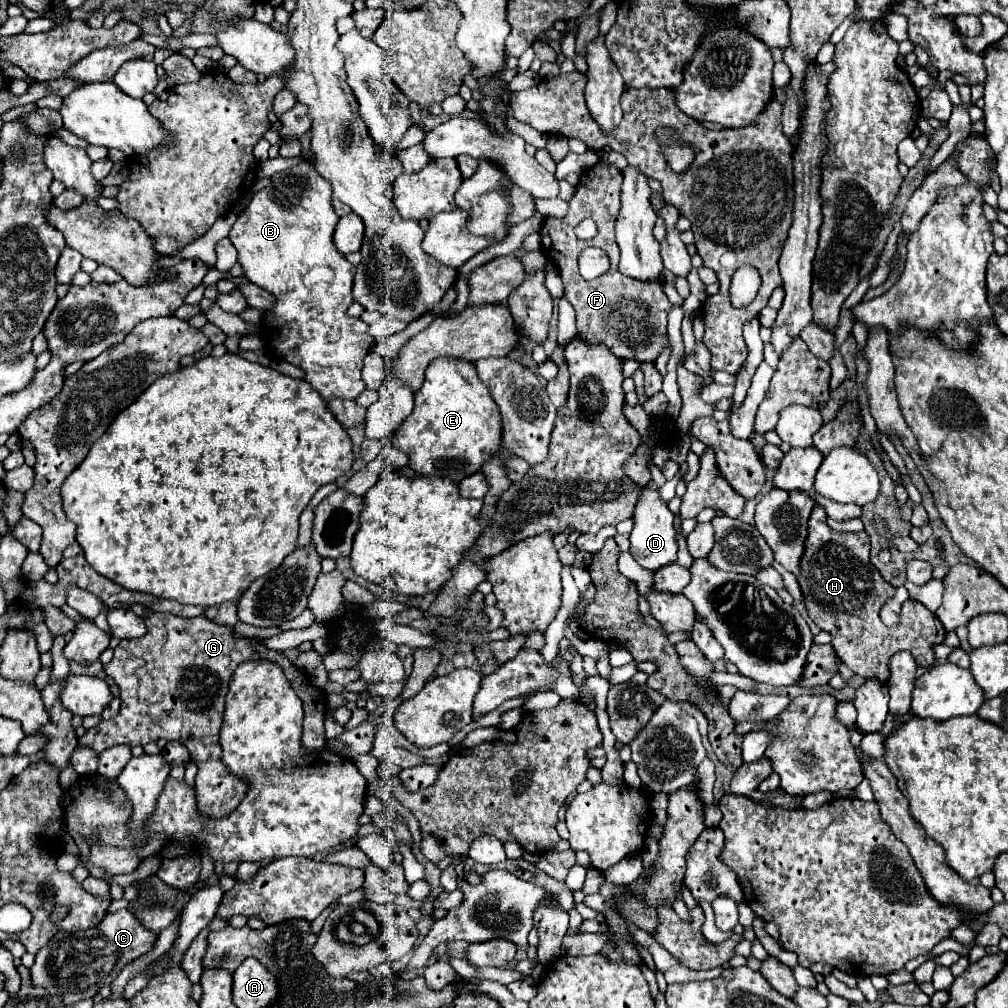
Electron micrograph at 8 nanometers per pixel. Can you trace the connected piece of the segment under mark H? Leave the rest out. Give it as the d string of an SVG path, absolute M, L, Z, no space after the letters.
M815 506L809 516L805 552L799 564L797 582L803 592L803 604L809 618L825 632L831 634L831 644L839 658L859 676L887 682L889 660L897 652L911 652L919 668L935 664L933 646L945 638L945 628L939 618L917 600L903 602L901 620L897 626L887 628L879 622L879 606L895 594L895 588L883 580L879 570L869 562L869 538L865 532L837 532L827 526L827 514Z

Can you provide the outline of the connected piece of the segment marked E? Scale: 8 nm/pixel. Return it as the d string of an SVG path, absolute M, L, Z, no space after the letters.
M435 358L425 370L421 388L415 392L413 412L393 432L393 444L409 456L409 466L425 476L439 476L461 482L465 476L479 472L487 458L497 454L501 446L501 414L487 386L483 386L479 380L475 364L461 358Z

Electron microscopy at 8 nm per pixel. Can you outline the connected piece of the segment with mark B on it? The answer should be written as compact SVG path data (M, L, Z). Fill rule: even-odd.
M301 162L291 170L271 176L271 184L253 196L251 204L239 214L227 236L239 252L237 262L243 268L243 276L275 296L275 304L269 310L269 320L265 320L265 328L269 332L265 338L269 348L289 364L301 368L305 372L305 380L321 394L325 402L333 398L355 400L365 390L361 368L363 358L369 354L373 344L373 338L367 334L369 324L347 316L347 308L353 302L351 288L355 266L347 262L333 244L333 230L337 220L339 216L331 206L331 184L321 178L317 170L313 170L311 162ZM317 268L331 272L319 272L319 276L311 276Z

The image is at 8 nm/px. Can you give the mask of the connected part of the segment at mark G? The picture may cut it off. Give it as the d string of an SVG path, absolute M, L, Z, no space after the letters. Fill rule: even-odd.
M149 612L145 616L145 624L149 632L143 638L121 640L115 648L113 660L105 666L105 674L115 680L121 696L121 710L115 718L107 722L99 722L95 728L87 730L79 744L89 746L97 752L103 752L111 746L145 746L163 738L161 718L171 712L179 712L183 718L181 730L177 734L169 734L169 740L181 740L181 744L189 750L191 760L197 764L197 810L207 818L225 818L247 794L247 782L239 776L233 776L227 766L221 762L221 744L219 730L223 722L225 710L225 694L229 690L229 680L235 668L241 662L249 660L269 660L279 662L283 668L291 688L303 700L305 720L303 720L303 736L301 742L309 750L321 750L325 746L325 714L327 700L325 694L319 692L309 676L301 674L281 652L267 650L249 638L237 638L233 628L219 626L205 616L197 618L179 618L167 612Z

